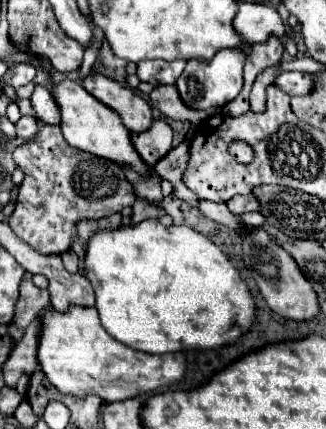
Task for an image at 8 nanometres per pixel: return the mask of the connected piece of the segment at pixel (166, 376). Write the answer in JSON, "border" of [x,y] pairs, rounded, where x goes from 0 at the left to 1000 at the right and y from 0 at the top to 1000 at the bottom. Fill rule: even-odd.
{"border":[[[218,709],[199,727],[156,718],[138,718],[120,746],[120,807],[113,807],[113,844],[138,872],[138,881],[187,914],[212,918],[230,928],[261,928],[261,923],[304,923],[322,937],[365,937],[408,928],[420,918],[445,918],[482,904],[525,900],[531,890],[549,890],[567,867],[567,830],[555,821],[525,821],[525,825],[451,825],[426,816],[402,816],[396,807],[377,807],[353,788],[340,788],[310,751],[304,732],[291,718],[267,713],[236,713]]]}

